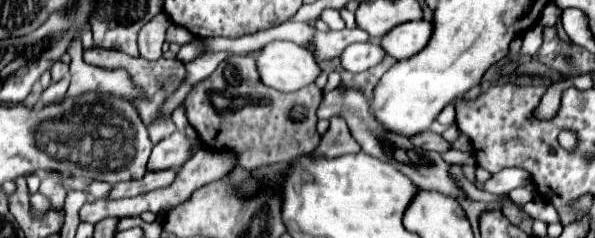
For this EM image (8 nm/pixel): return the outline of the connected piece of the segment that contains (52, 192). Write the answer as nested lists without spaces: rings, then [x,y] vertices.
[[[44,172],[42,184],[40,184],[40,192],[50,198],[52,208],[56,212],[62,212],[64,210],[66,190],[62,188],[62,180],[64,180],[64,174],[60,174],[60,172]]]

